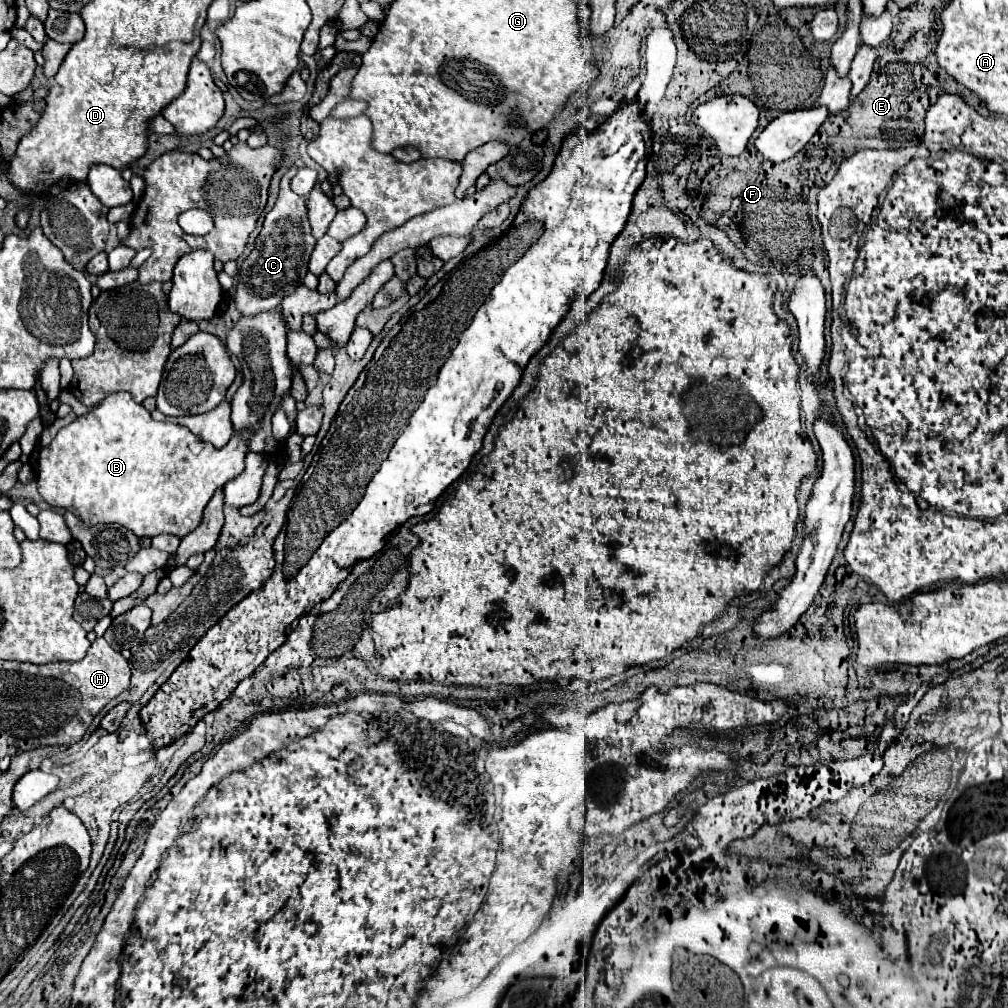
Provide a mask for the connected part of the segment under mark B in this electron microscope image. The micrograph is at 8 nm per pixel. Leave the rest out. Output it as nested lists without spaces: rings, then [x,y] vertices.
[[[111,393],[95,411],[63,427],[47,447],[39,449],[37,487],[51,507],[71,511],[85,525],[117,523],[133,531],[137,537],[169,533],[183,539],[201,523],[203,509],[213,493],[243,471],[243,461],[249,451],[249,431],[245,429],[245,433],[231,437],[231,441],[221,449],[205,445],[199,455],[191,453],[189,443],[191,431],[183,425],[159,423],[143,405],[135,403],[129,393]]]

